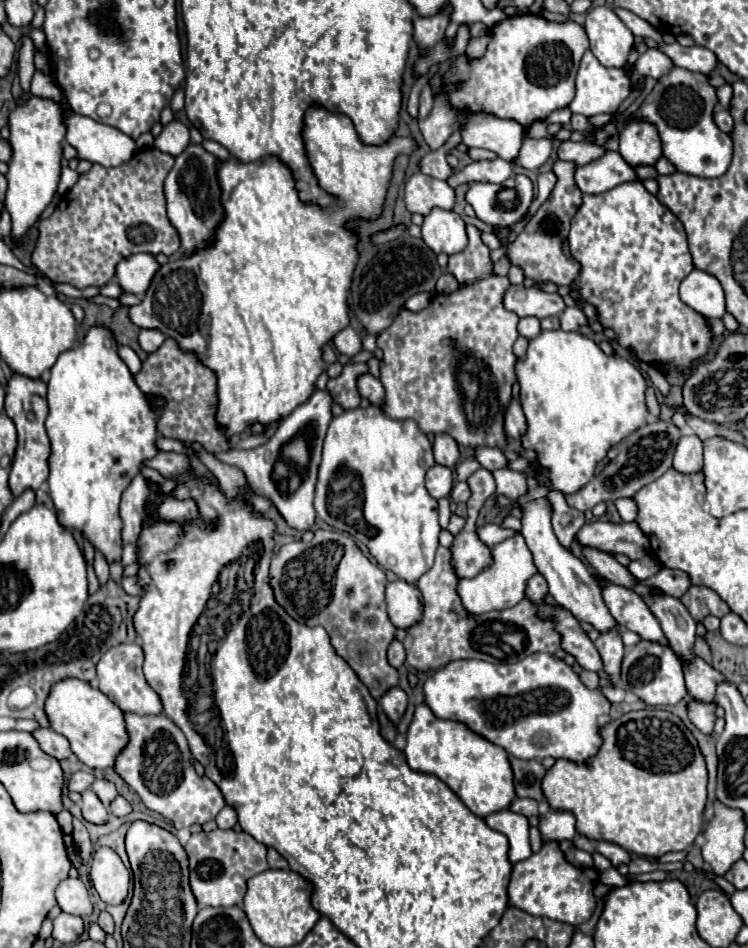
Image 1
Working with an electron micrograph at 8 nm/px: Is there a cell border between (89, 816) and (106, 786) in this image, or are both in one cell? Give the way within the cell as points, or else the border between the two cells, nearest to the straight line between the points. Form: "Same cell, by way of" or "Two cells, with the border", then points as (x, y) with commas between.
Two cells, with the border (90, 789), (92, 789), (96, 793), (96, 796), (100, 798), (102, 804), (104, 804), (104, 806), (108, 808)

